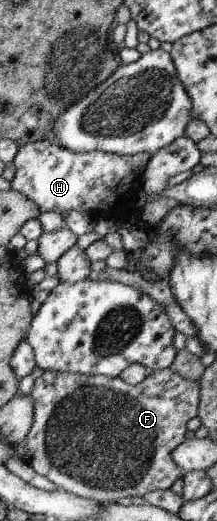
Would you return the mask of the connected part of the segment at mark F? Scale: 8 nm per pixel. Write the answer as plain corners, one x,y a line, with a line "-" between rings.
169,368
153,371
149,376
143,378
139,384
130,386
125,384
118,377
108,378
102,375
83,375
78,373
44,371
39,378
34,380
30,398
33,400
32,424
27,432
23,443
20,445
21,458
29,465
35,473
45,476
58,489
73,494
74,496
90,499
102,503
103,496
111,496
113,500
117,498
127,498
127,496
144,496
152,491
168,490
173,482
183,473
170,458
170,453
184,442
186,423
196,416
198,410
198,382
192,382
180,378

